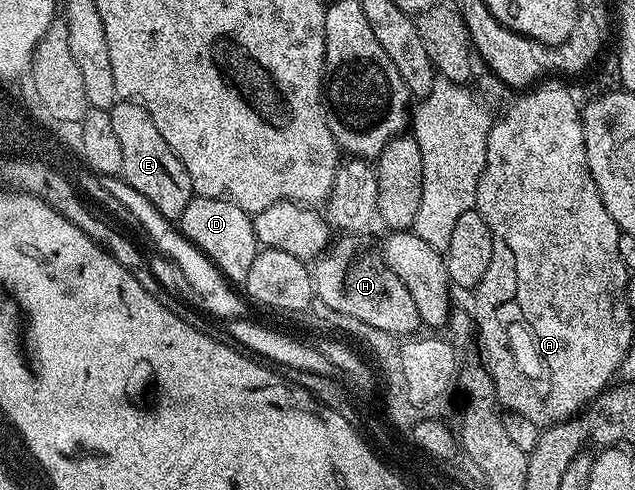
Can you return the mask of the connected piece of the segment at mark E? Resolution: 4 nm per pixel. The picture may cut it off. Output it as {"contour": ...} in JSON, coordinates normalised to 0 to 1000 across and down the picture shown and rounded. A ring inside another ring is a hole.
{"contour":[[[189,204],[172,222],[178,241],[178,267],[184,290],[191,296],[191,361],[209,380],[224,402],[231,404],[269,451],[280,451],[282,441],[298,420],[302,404],[298,355],[288,333],[266,306],[266,290],[254,282],[241,241],[235,241],[235,224],[228,216],[216,216],[202,204]]]}

